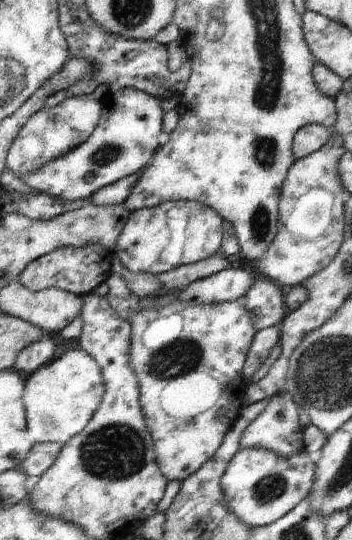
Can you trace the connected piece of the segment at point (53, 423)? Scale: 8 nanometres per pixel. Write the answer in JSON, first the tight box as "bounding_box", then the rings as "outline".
{"bounding_box":[22,349,104,444],"outline":[[[82,349],[70,350],[31,373],[25,381],[22,403],[25,409],[26,433],[32,443],[65,444],[79,434],[103,400],[104,384],[96,360]]]}

